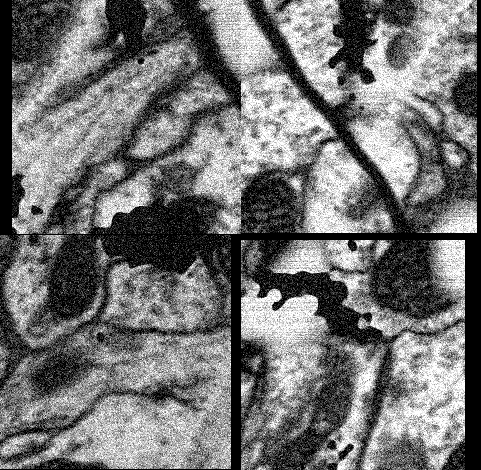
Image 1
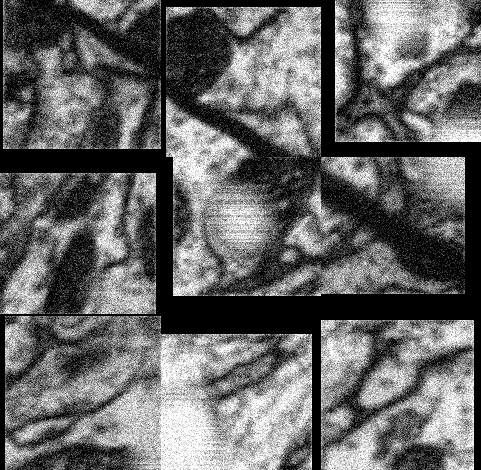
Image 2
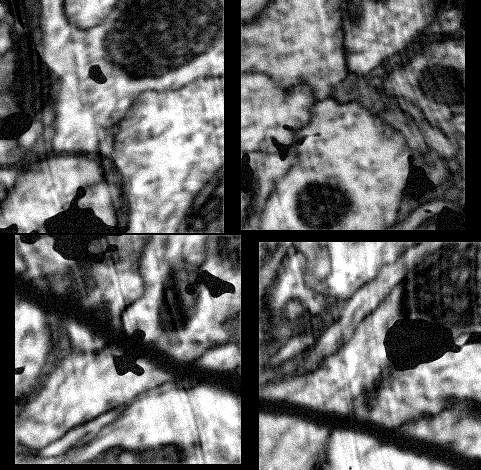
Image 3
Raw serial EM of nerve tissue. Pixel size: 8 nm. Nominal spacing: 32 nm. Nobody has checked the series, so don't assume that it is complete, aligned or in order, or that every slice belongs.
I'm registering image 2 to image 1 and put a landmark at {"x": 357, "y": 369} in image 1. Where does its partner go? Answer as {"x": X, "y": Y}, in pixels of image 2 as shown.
{"x": 128, "y": 101}

